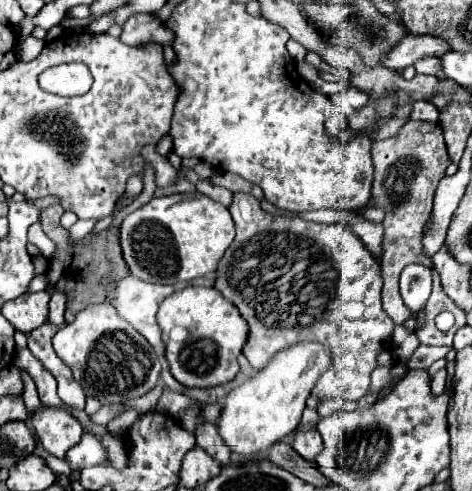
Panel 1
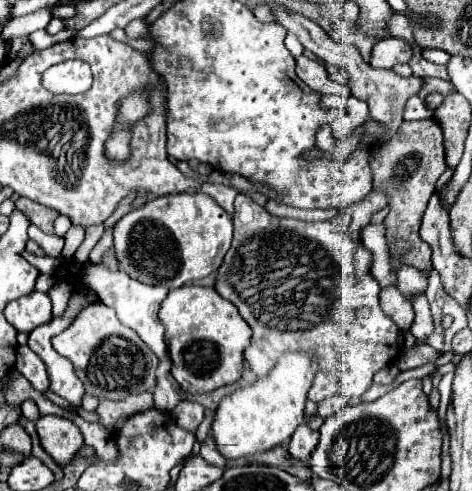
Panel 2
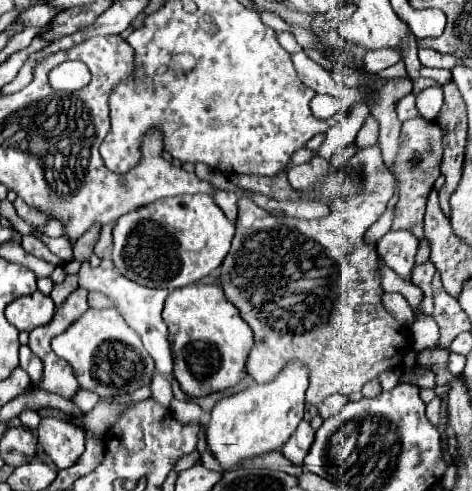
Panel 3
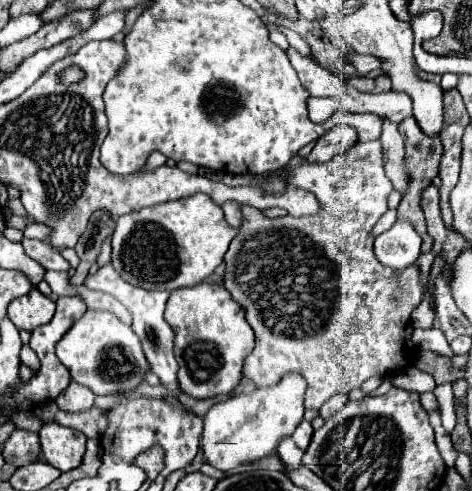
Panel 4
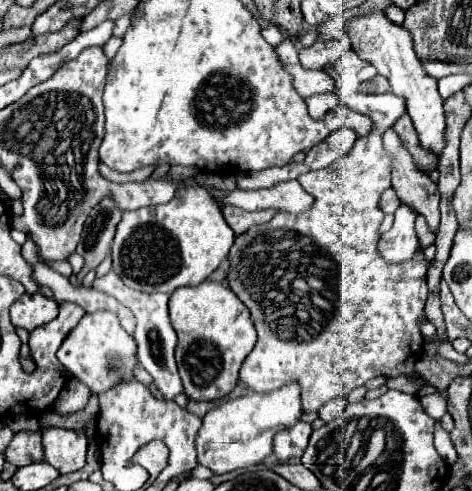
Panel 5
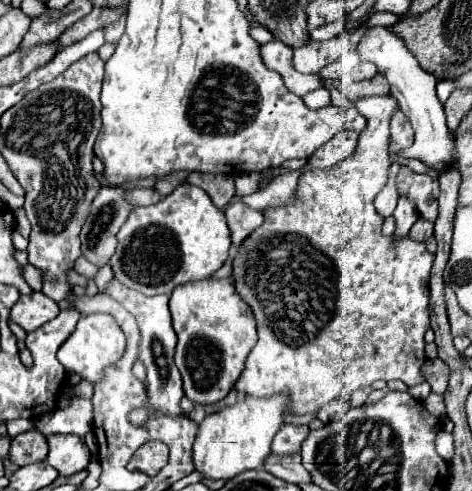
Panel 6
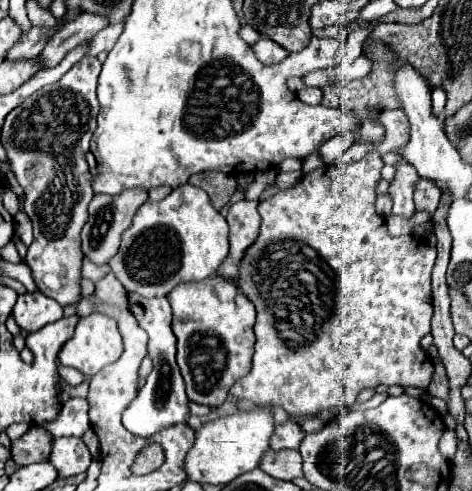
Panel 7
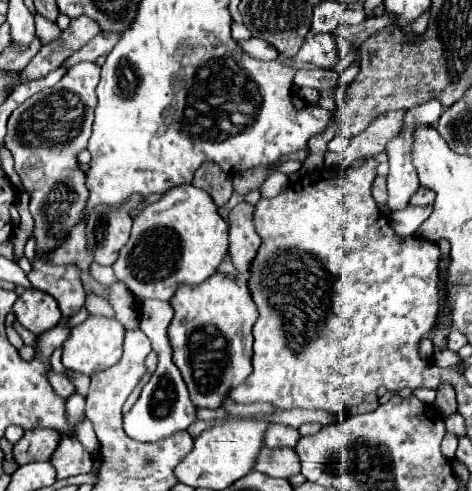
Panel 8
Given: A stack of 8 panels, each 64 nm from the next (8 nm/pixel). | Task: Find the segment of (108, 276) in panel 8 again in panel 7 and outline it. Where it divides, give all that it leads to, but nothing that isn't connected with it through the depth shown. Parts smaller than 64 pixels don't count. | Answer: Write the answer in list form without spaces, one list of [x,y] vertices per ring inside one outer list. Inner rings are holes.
[[[88,258],[82,260],[82,276],[96,282],[98,278],[102,278],[106,272],[110,272],[110,266],[96,266],[94,262],[90,262]]]

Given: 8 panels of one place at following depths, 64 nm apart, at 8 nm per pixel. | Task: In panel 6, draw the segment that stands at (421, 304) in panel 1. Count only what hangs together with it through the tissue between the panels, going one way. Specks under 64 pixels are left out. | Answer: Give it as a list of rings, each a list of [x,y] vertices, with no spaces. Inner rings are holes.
[[[404,198],[398,200],[398,206],[396,206],[396,210],[394,210],[392,216],[394,216],[394,220],[396,220],[396,230],[394,230],[394,234],[392,234],[392,240],[394,240],[394,242],[398,242],[398,240],[402,240],[402,238],[408,238],[412,224],[420,218],[418,212],[416,212],[416,208],[412,206],[412,202],[408,202],[408,200],[404,200]]]

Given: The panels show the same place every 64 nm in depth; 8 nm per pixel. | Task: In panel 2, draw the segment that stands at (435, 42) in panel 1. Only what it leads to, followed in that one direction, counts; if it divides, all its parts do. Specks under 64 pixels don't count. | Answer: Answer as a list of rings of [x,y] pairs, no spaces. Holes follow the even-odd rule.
[[[386,38],[374,46],[370,64],[374,68],[394,68],[396,64],[408,64],[414,48],[402,38]]]

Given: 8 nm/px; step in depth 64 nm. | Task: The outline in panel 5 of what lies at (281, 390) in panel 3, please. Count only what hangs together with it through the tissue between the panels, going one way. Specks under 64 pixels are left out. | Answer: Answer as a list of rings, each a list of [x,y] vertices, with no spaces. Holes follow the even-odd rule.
[[[284,384],[284,388],[272,392],[250,396],[246,394],[236,400],[226,400],[204,416],[204,424],[196,438],[198,464],[208,466],[216,474],[260,464],[272,454],[274,436],[284,428],[292,428],[292,424],[300,422],[300,416],[302,404],[298,384]]]

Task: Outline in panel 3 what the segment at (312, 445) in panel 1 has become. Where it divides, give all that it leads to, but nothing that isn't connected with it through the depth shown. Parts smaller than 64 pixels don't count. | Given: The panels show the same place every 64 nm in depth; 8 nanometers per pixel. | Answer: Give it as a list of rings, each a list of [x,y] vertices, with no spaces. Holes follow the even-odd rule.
[[[302,420],[296,432],[290,436],[290,440],[282,446],[282,454],[292,460],[294,464],[302,464],[304,456],[308,454],[308,448],[312,446],[312,440],[316,438],[316,432],[312,430],[310,422]]]

